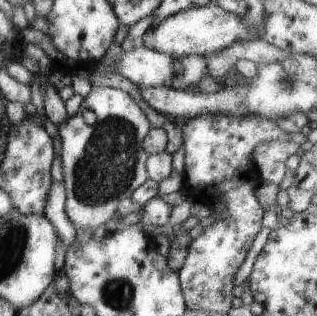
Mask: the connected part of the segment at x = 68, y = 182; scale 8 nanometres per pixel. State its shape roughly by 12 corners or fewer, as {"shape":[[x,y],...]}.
{"shape":[[93,86],[57,126],[66,216],[94,231],[147,180],[152,126]]}

